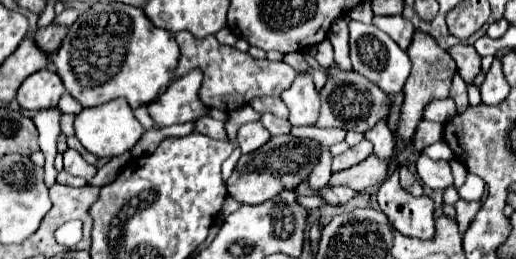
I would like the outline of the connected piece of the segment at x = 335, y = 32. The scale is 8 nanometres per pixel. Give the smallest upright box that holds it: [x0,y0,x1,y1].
[328,17,352,69]

